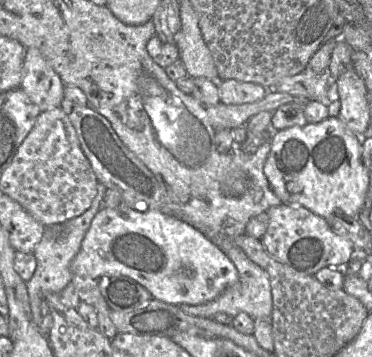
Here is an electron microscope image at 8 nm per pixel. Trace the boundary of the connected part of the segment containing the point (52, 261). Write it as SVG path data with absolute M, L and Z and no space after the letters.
M99 182L97 186L97 195L87 211L62 224L45 226L44 236L33 251L33 255L36 258L36 270L27 283L33 323L36 326L39 326L43 319L41 316L41 304L45 301L45 295L48 293L59 294L72 281L74 275L71 271L71 262L80 251L86 233L98 210L101 209L101 201L103 200L107 189L108 188L104 184Z

